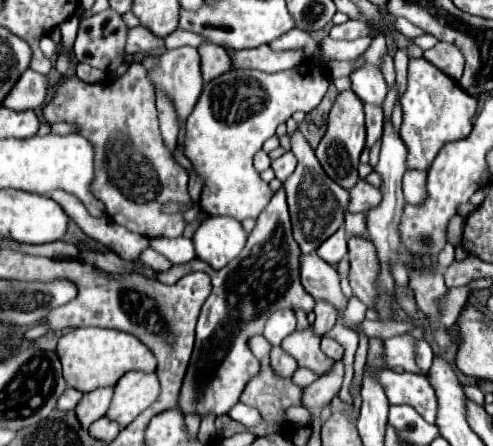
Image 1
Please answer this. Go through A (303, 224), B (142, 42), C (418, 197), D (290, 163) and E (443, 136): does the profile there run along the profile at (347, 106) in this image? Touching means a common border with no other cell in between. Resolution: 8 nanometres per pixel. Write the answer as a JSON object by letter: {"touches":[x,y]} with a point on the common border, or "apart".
{"A":{"touches":[326,172]},"B":"apart","C":"apart","D":"apart","E":"apart"}

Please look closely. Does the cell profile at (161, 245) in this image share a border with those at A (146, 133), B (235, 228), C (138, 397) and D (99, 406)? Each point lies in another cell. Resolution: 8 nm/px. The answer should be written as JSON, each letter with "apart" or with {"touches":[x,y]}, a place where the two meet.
{"A":{"touches":[166,238]},"B":{"touches":[194,248]},"C":"apart","D":"apart"}

